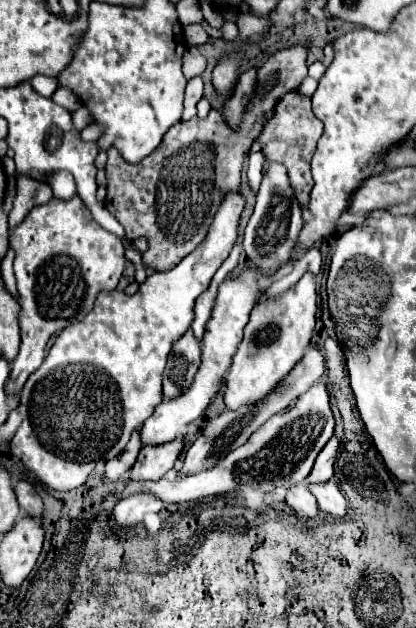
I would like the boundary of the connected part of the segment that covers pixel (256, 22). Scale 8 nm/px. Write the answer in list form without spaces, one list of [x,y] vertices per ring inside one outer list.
[[[238,16],[236,24],[240,30],[240,38],[248,38],[248,40],[254,36],[262,36],[268,28],[268,20],[258,16]]]

